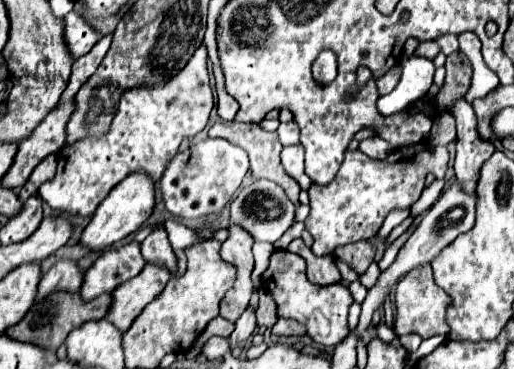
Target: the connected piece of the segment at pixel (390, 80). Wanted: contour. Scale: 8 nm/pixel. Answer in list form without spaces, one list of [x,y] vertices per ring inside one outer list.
[[[395,65],[395,67],[391,67],[381,79],[379,79],[379,95],[385,95],[385,93],[389,93],[389,91],[393,91],[395,89],[395,85],[399,83],[399,71],[401,71],[401,67],[399,65]]]

